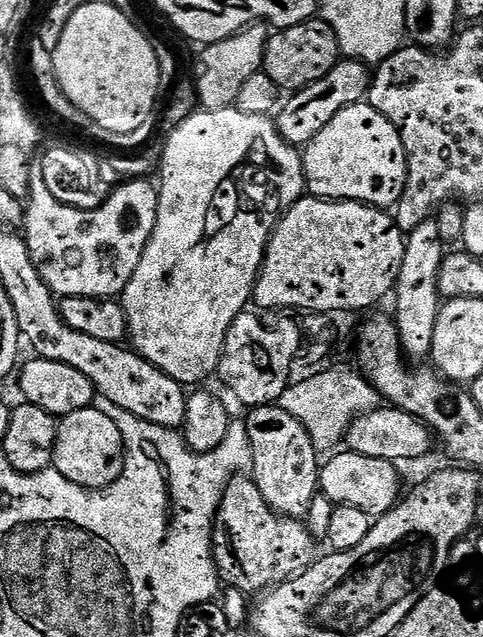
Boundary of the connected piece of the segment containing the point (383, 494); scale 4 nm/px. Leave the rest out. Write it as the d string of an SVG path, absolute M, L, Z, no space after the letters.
M340 451L329 455L323 461L320 470L320 492L331 498L337 506L357 508L373 518L382 517L395 508L402 496L399 472L401 469L382 458L366 458L366 454Z

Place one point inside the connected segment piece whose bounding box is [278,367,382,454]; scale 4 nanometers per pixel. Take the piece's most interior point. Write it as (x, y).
(327, 403)

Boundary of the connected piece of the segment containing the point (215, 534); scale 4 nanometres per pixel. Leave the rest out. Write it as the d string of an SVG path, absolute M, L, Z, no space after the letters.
M237 474L226 486L216 524L212 528L212 553L221 581L245 594L263 594L305 572L318 559L318 541L303 519L280 516L266 502L248 474Z

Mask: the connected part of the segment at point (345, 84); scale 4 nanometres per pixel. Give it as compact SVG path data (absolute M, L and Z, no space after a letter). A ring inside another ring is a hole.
M341 59L340 63L330 70L330 74L326 74L326 78L310 82L310 86L291 93L283 101L275 117L276 128L288 144L306 146L320 133L322 126L326 126L326 122L330 122L334 114L338 114L338 110L361 103L368 95L369 83L369 65L362 64L359 60Z

